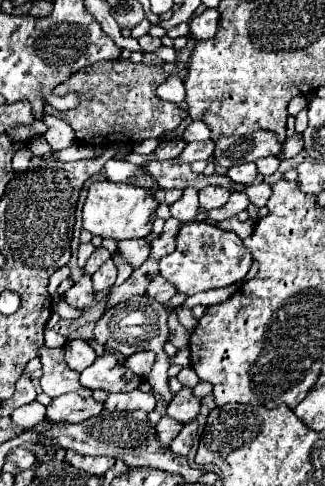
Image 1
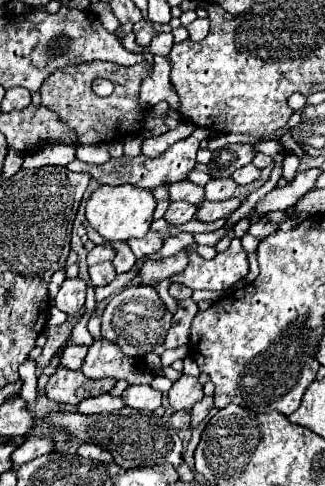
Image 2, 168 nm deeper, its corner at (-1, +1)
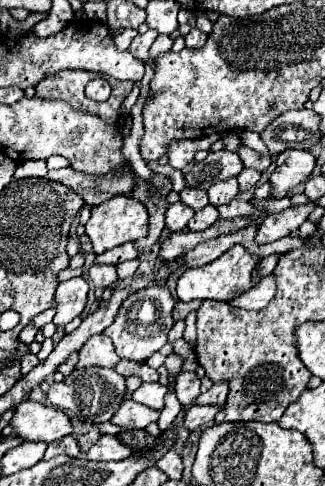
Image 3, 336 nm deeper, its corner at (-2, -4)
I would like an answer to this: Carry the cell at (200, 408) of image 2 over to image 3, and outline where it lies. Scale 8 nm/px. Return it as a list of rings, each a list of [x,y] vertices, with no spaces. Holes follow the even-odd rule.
[[[218,383],[218,385],[212,385],[206,393],[200,393],[196,403],[198,405],[220,405],[220,403],[226,403],[226,395],[228,395],[228,385]]]

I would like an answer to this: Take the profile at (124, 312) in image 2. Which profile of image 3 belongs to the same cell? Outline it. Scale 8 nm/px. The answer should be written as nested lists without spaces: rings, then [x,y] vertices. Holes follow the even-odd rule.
[[[154,285],[144,287],[136,293],[132,293],[128,299],[124,299],[112,327],[104,329],[104,335],[112,339],[116,353],[122,359],[132,359],[132,361],[142,363],[166,343],[168,331],[174,325],[172,307],[174,307],[174,299],[168,289],[156,289]]]

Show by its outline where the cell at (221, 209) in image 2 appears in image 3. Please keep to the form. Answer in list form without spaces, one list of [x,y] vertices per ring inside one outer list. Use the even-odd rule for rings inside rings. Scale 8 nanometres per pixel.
[[[206,205],[204,209],[200,209],[200,211],[196,211],[196,215],[190,219],[190,223],[188,223],[188,229],[190,231],[204,231],[204,229],[208,229],[212,223],[216,223],[216,219],[220,217],[220,213],[216,211],[216,207],[214,205]]]

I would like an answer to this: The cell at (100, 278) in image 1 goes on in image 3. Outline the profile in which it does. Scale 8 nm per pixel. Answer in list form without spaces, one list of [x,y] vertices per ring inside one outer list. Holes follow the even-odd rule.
[[[92,265],[90,267],[90,279],[94,281],[96,287],[110,287],[118,279],[116,267],[112,267],[112,265]]]

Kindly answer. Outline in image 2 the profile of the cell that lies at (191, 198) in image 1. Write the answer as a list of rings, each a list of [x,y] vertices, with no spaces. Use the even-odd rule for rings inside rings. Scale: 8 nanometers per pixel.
[[[171,202],[167,212],[165,212],[165,220],[169,224],[173,224],[173,226],[185,224],[185,222],[195,218],[195,212],[197,212],[195,204],[189,204],[189,202]]]

